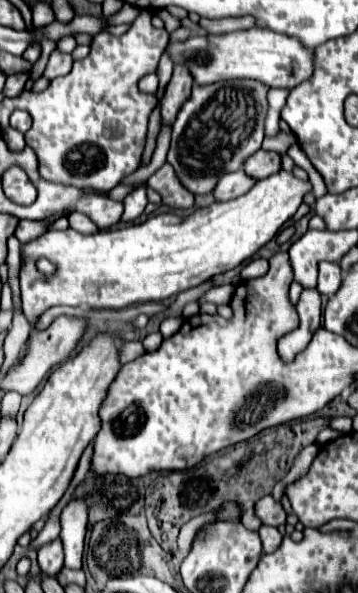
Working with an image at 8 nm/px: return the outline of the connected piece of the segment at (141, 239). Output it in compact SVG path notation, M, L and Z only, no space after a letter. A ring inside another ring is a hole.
M280 171L272 177L256 181L256 185L238 199L214 203L204 209L196 209L188 217L178 217L172 213L150 217L146 223L140 225L126 225L120 229L106 229L96 231L92 235L82 235L74 229L66 231L46 231L34 241L28 241L20 247L22 255L22 267L20 267L20 291L22 291L22 303L26 319L30 321L30 327L36 329L38 317L54 307L54 305L86 305L92 309L122 309L134 303L146 303L146 301L164 301L180 291L186 291L190 287L196 287L204 281L208 281L212 275L226 273L234 267L238 267L242 261L252 257L260 247L264 247L278 231L280 227L292 217L304 195L312 191L312 185L306 181L298 181L292 173ZM46 257L56 271L52 275L46 275L36 269L36 261Z

